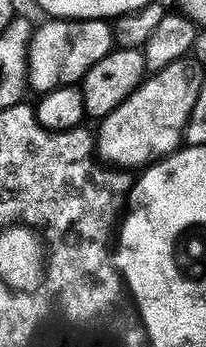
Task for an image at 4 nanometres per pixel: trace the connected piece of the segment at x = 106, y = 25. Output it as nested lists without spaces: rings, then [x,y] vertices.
[[[88,16],[76,20],[53,18],[38,25],[29,42],[29,85],[37,92],[80,83],[85,73],[107,52],[114,49],[113,27],[108,21]]]

